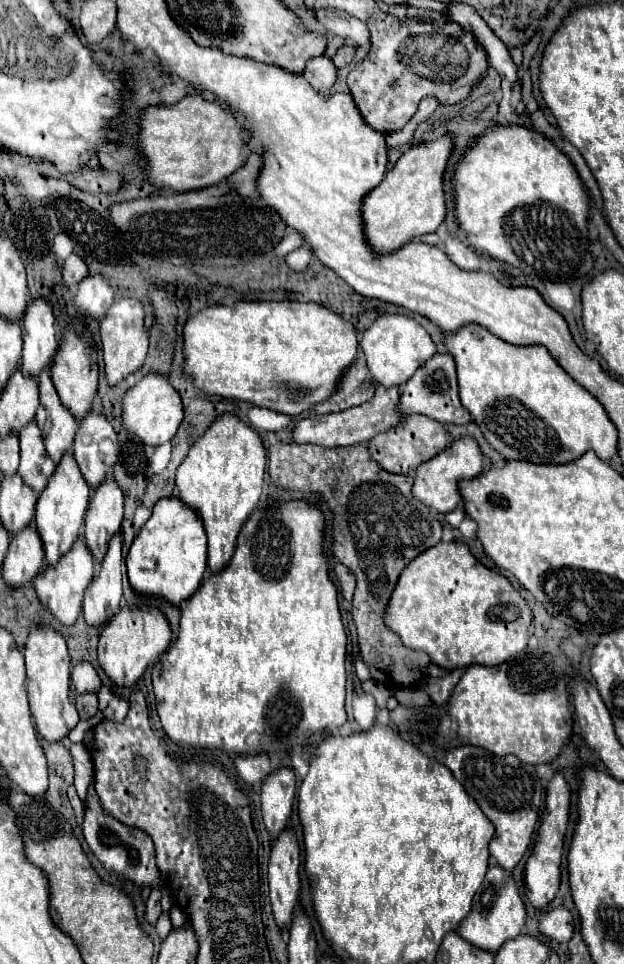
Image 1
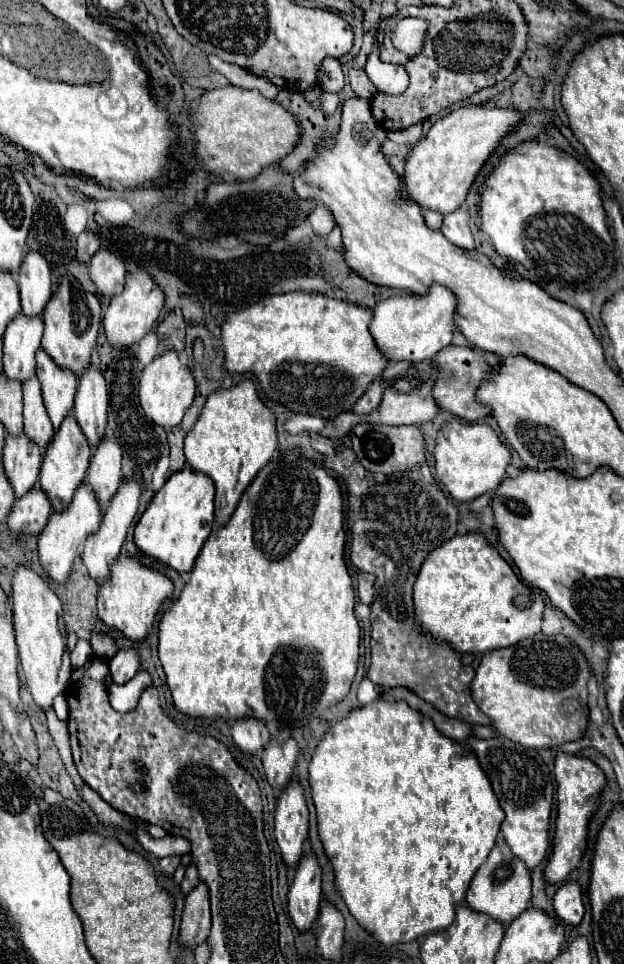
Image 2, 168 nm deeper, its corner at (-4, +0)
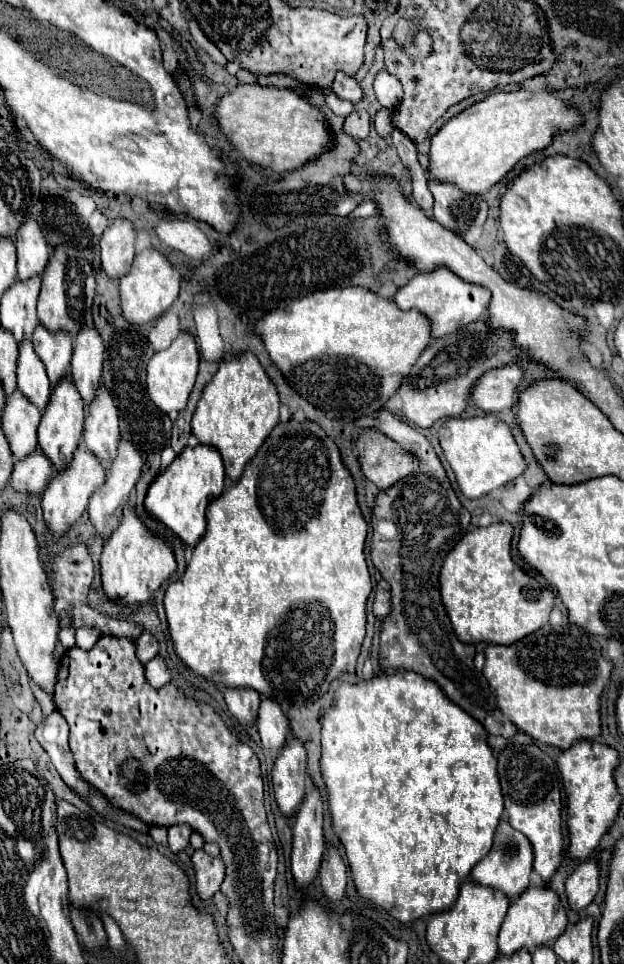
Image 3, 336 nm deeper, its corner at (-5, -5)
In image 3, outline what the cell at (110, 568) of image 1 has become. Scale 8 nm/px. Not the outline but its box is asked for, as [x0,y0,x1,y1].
[88,439,142,537]

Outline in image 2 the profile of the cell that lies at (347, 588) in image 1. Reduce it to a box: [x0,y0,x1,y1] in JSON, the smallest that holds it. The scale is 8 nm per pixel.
[359,572,375,604]

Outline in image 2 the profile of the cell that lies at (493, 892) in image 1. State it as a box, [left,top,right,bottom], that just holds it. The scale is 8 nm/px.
[465,840,531,926]

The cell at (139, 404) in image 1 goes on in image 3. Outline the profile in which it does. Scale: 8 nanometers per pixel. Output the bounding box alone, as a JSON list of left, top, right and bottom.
[148,331,200,413]

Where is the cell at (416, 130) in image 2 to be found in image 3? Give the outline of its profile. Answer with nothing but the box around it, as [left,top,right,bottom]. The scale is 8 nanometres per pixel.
[418,154,488,245]

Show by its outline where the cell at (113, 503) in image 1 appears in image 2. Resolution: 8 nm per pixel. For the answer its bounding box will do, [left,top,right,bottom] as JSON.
[87,436,121,510]

